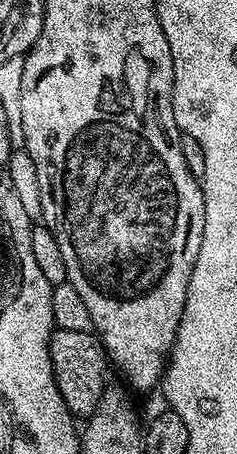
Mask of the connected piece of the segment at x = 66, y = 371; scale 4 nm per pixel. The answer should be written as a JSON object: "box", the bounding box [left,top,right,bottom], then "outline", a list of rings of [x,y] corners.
{"box":[48,330,110,418],"outline":[[[56,330],[48,342],[48,353],[52,363],[52,376],[56,379],[56,385],[68,411],[76,418],[94,415],[100,408],[100,401],[103,400],[106,391],[104,371],[110,368],[110,360],[103,344],[92,332]]]}

